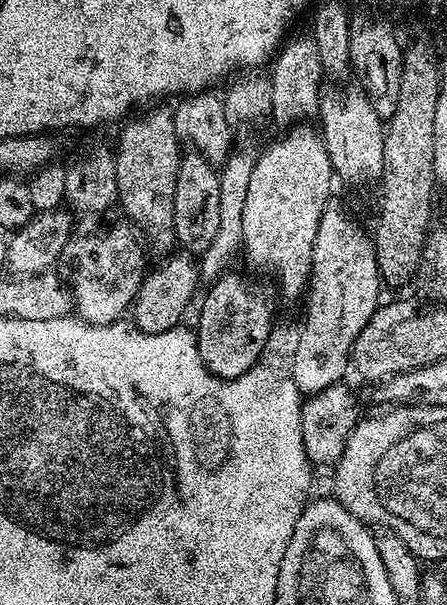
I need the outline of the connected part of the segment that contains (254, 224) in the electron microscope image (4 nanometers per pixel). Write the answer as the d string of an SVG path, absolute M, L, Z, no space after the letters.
M306 122L294 124L282 132L280 139L275 139L263 152L257 155L250 174L249 189L246 190L244 209L244 235L242 254L255 267L268 271L279 278L279 287L295 299L304 294L308 286L313 261L314 242L317 238L318 222L328 204L332 202L331 179L333 172L329 153L323 144L322 134L315 131Z

